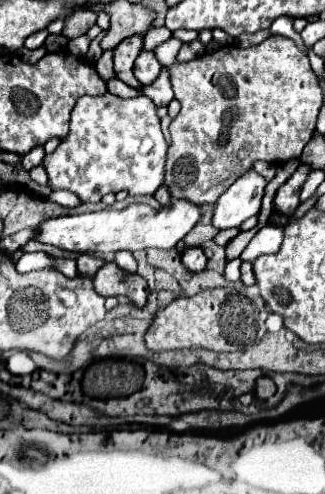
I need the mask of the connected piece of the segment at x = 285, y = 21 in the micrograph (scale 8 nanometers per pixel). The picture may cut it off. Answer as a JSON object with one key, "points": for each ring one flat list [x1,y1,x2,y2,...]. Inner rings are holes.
{"points":[[281,16,273,21,270,30,273,34,279,34,288,37,289,39,293,39,303,51,307,51,305,49,305,45,303,45,303,41,301,41,301,37,299,37,299,33,297,33,293,28,293,19,287,16]]}

